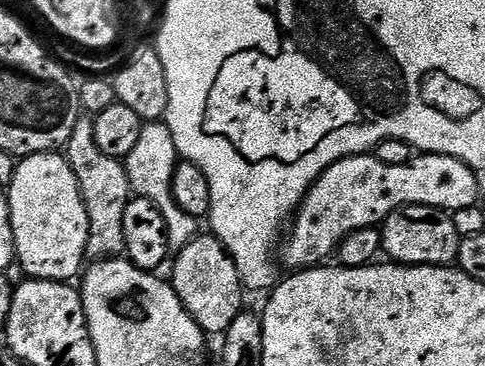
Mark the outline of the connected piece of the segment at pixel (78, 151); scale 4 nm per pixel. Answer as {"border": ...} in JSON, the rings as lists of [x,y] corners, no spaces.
{"border":[[[80,116],[73,135],[66,143],[65,156],[69,167],[73,167],[73,175],[77,175],[77,183],[83,196],[85,211],[89,215],[86,260],[94,263],[118,258],[124,252],[123,216],[125,215],[125,207],[133,194],[126,164],[109,155],[99,153],[97,139],[93,139],[91,122],[90,116]]]}

